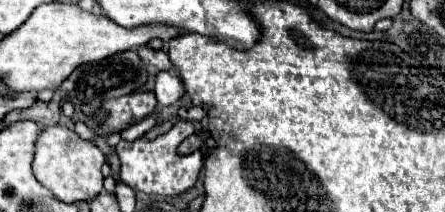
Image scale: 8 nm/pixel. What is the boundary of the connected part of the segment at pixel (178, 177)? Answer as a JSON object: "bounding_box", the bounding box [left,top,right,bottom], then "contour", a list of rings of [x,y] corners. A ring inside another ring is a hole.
{"bounding_box":[117,121,203,195],"contour":[[[179,121],[173,125],[171,131],[165,135],[155,137],[153,141],[147,141],[143,137],[135,141],[119,141],[117,153],[121,161],[121,181],[129,185],[131,189],[143,191],[143,193],[157,193],[157,195],[177,195],[187,191],[195,185],[197,175],[203,165],[203,153],[193,151],[189,155],[179,155],[177,147],[181,141],[194,133],[194,126],[189,121]]]}

